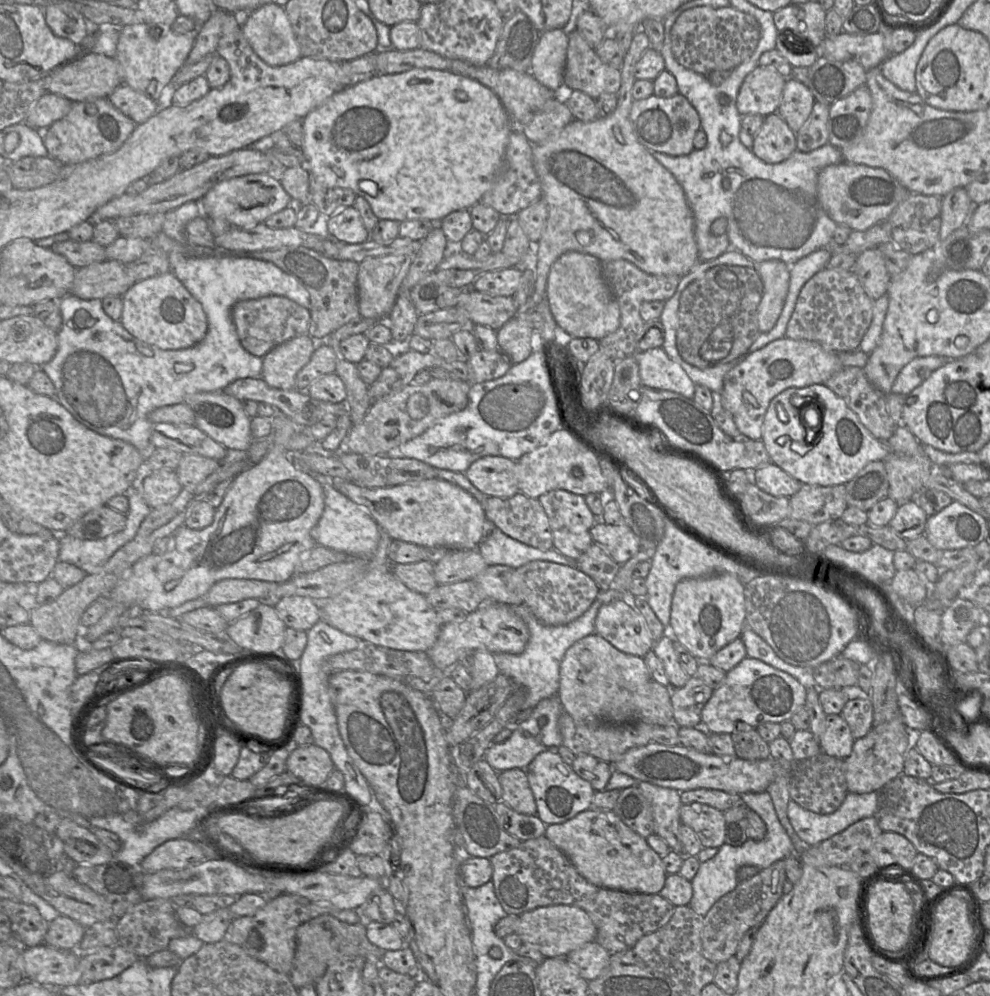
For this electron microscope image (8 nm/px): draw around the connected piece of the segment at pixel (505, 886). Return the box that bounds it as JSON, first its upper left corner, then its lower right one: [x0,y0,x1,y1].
[489,835,675,955]

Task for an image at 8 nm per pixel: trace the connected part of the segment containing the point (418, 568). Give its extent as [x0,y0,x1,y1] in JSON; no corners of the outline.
[392,560,438,596]

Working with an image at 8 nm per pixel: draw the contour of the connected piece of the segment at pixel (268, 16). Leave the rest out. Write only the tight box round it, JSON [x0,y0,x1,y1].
[241,2,301,66]

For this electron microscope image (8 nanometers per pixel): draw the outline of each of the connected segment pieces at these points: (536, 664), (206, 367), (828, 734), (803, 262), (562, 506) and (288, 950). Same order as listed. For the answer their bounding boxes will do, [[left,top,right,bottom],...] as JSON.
[[492,589,623,710],[37,253,310,456],[819,715,855,760],[745,248,832,357],[537,489,597,561],[224,894,360,974]]

